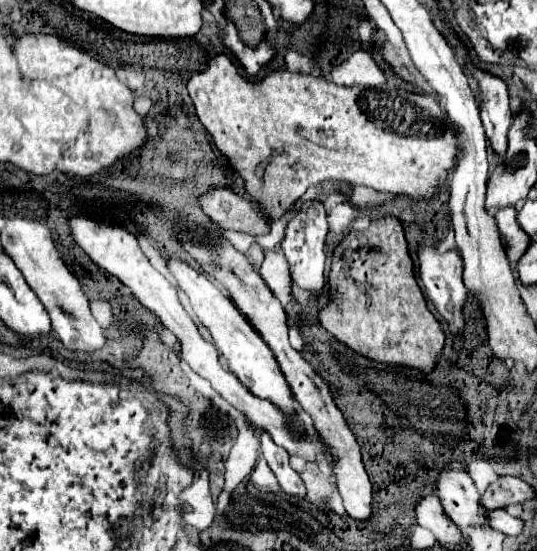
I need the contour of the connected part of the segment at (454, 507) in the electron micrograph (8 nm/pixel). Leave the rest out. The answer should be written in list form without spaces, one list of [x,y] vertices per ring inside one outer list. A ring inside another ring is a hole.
[[[459,462],[445,466],[437,480],[437,494],[447,516],[465,532],[467,526],[487,526],[481,494],[477,492],[467,470]],[[481,510],[481,512],[479,512]]]

